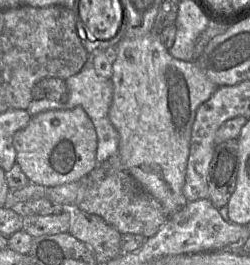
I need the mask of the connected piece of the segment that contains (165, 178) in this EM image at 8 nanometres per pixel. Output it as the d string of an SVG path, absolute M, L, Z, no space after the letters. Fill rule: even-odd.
M159 31L134 37L123 37L115 47L105 50L112 58L113 99L108 116L119 133L118 153L124 168L141 187L156 198L166 214L172 216L188 201L183 194L190 140L198 107L207 101L218 86L212 82L196 61L183 61L173 57L161 41Z

